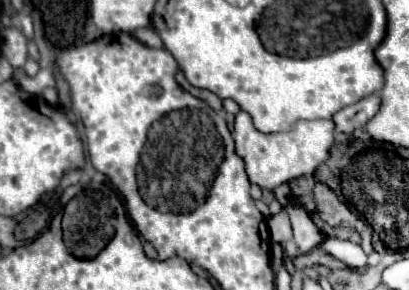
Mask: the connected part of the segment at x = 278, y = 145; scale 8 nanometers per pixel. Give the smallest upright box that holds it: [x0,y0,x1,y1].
[233,113,333,189]

